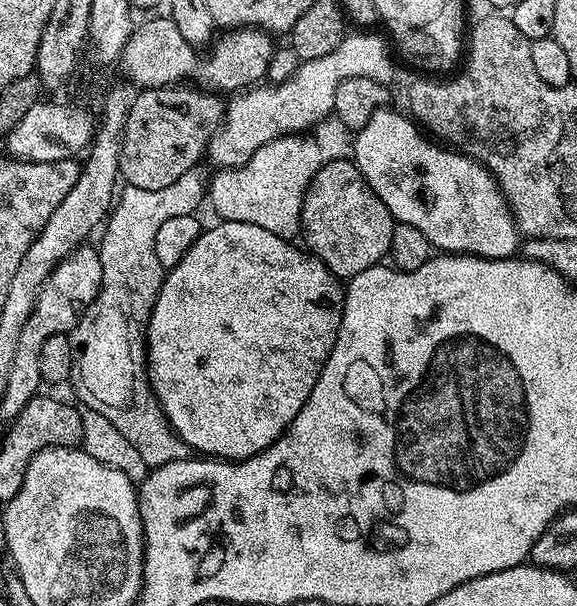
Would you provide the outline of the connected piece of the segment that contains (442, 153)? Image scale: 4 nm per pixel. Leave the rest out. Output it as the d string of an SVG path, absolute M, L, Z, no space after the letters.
M393 107L375 111L368 123L356 130L351 150L352 160L356 161L363 179L367 179L375 195L383 199L394 222L417 227L423 231L432 248L442 254L467 253L471 257L491 259L514 256L522 244L523 237L518 230L517 220L513 217L513 211L509 208L509 203L492 172L486 166L484 169L479 162L464 157L461 151L454 151L430 139L404 112L402 113L396 113Z

